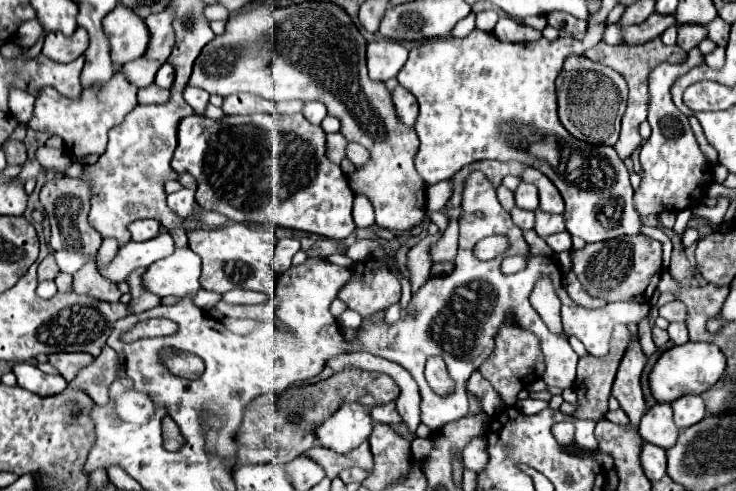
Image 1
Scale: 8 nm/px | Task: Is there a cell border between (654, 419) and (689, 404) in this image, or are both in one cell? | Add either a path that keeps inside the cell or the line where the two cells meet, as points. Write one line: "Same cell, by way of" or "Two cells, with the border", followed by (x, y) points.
Two cells, with the border (671, 404), (674, 414), (674, 421), (681, 430)

